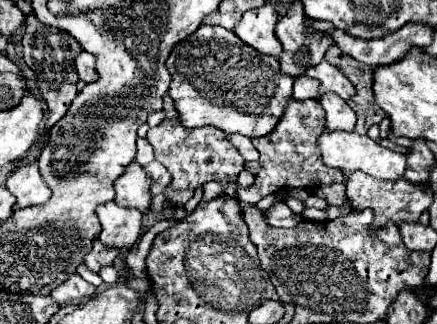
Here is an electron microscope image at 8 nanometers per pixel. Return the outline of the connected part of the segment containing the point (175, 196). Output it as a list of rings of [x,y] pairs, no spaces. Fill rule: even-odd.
[[[179,117],[165,119],[157,127],[151,127],[147,133],[147,141],[155,149],[155,159],[165,165],[171,173],[173,181],[165,189],[167,201],[177,205],[185,205],[197,187],[207,181],[229,181],[231,179],[231,199],[237,199],[237,177],[243,171],[245,159],[237,151],[237,147],[227,139],[227,135],[217,127],[197,127],[187,129],[181,125]]]

